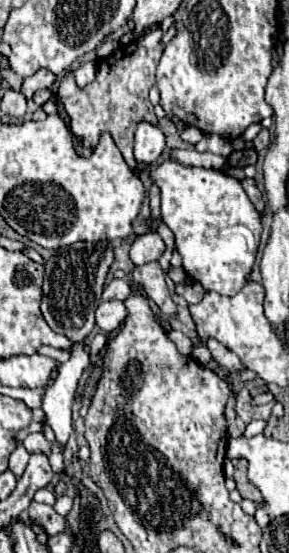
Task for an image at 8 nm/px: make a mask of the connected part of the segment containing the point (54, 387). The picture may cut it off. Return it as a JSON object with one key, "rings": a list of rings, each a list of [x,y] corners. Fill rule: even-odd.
{"rings":[[[75,344],[71,350],[71,358],[59,368],[59,376],[45,390],[41,398],[41,410],[49,426],[53,428],[61,446],[65,446],[73,426],[71,426],[71,406],[77,390],[77,382],[83,370],[89,366],[89,354],[83,344]]]}

